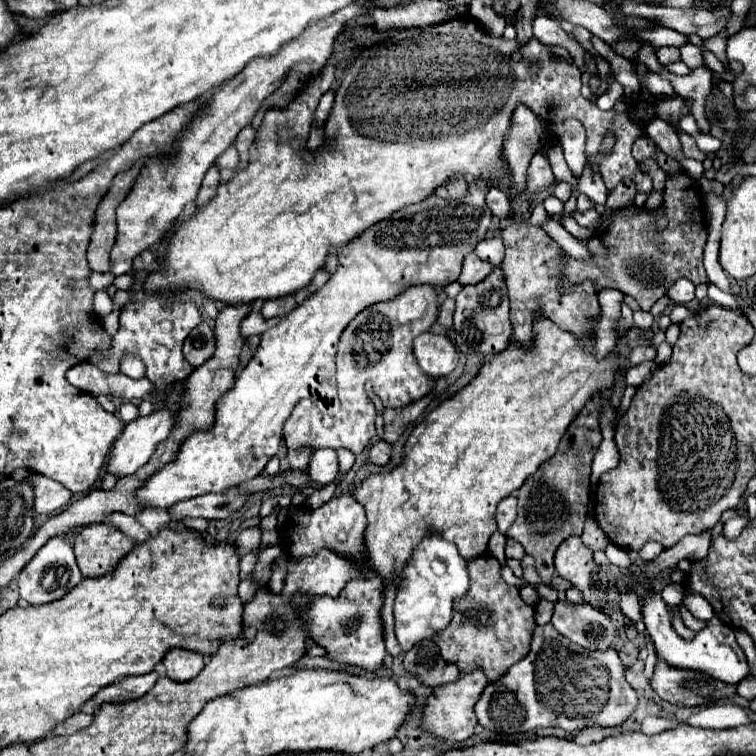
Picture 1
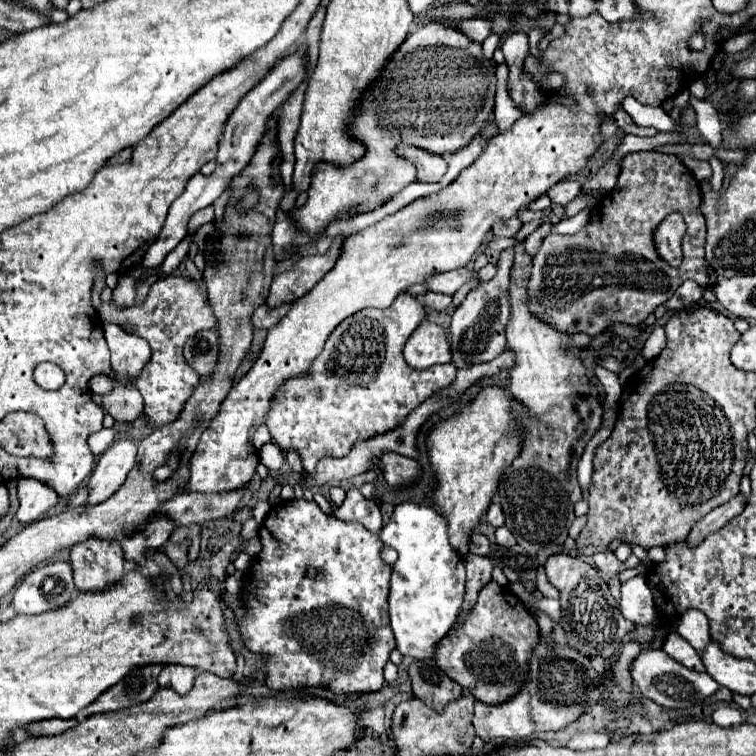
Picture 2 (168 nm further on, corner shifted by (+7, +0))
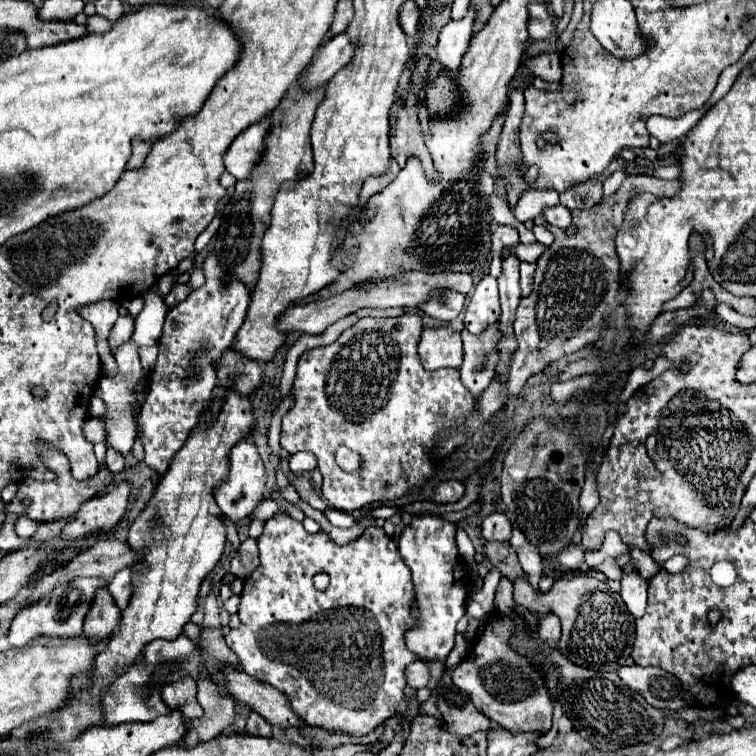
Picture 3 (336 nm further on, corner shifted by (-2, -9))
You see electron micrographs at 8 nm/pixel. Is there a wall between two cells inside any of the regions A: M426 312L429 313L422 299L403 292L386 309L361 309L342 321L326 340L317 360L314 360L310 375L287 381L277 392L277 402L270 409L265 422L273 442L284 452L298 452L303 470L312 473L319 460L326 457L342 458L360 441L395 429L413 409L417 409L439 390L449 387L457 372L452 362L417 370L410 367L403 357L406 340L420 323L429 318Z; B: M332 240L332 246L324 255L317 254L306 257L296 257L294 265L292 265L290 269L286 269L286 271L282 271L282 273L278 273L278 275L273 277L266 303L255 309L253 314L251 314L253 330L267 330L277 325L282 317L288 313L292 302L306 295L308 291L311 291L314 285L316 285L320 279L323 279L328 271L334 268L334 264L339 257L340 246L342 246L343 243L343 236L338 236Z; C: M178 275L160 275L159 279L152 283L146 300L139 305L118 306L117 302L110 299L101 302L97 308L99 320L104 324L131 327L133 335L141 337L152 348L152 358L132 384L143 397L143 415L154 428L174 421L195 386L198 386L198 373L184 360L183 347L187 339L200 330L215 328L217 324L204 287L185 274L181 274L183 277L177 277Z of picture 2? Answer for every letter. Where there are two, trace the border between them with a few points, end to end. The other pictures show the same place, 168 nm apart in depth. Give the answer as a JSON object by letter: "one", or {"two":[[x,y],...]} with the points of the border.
{"A":"one","B":{"two":[[264,304],[272,308],[283,303],[290,304]]},"C":"one"}

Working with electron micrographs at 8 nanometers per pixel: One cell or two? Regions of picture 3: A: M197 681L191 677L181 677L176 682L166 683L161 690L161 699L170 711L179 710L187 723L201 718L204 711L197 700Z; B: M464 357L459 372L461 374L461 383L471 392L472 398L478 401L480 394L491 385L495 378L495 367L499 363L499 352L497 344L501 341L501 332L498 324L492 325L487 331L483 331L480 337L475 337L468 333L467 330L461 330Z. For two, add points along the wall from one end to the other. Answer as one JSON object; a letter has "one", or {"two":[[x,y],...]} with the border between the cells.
{"A":"one","B":"one"}

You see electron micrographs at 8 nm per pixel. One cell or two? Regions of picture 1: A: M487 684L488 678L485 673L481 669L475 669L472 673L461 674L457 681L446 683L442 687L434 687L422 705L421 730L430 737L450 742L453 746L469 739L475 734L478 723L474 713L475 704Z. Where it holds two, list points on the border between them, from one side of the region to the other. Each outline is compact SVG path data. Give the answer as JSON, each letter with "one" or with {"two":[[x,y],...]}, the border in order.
{"A":"one"}

